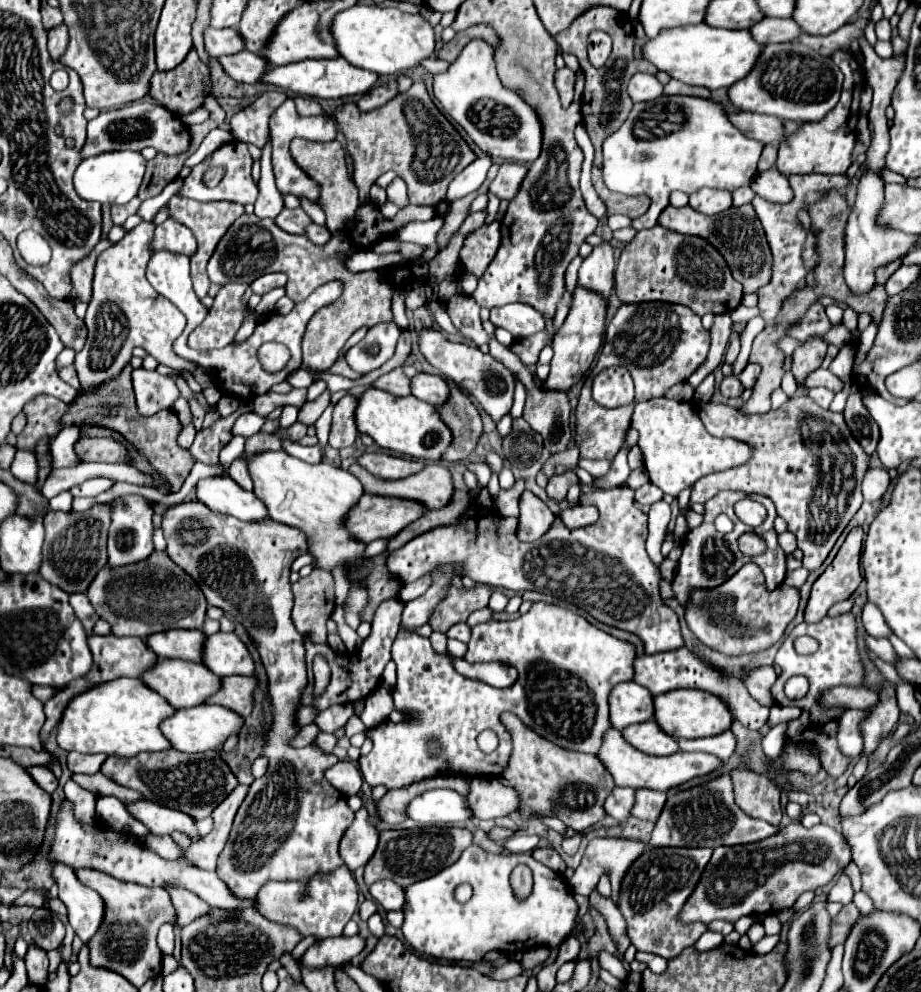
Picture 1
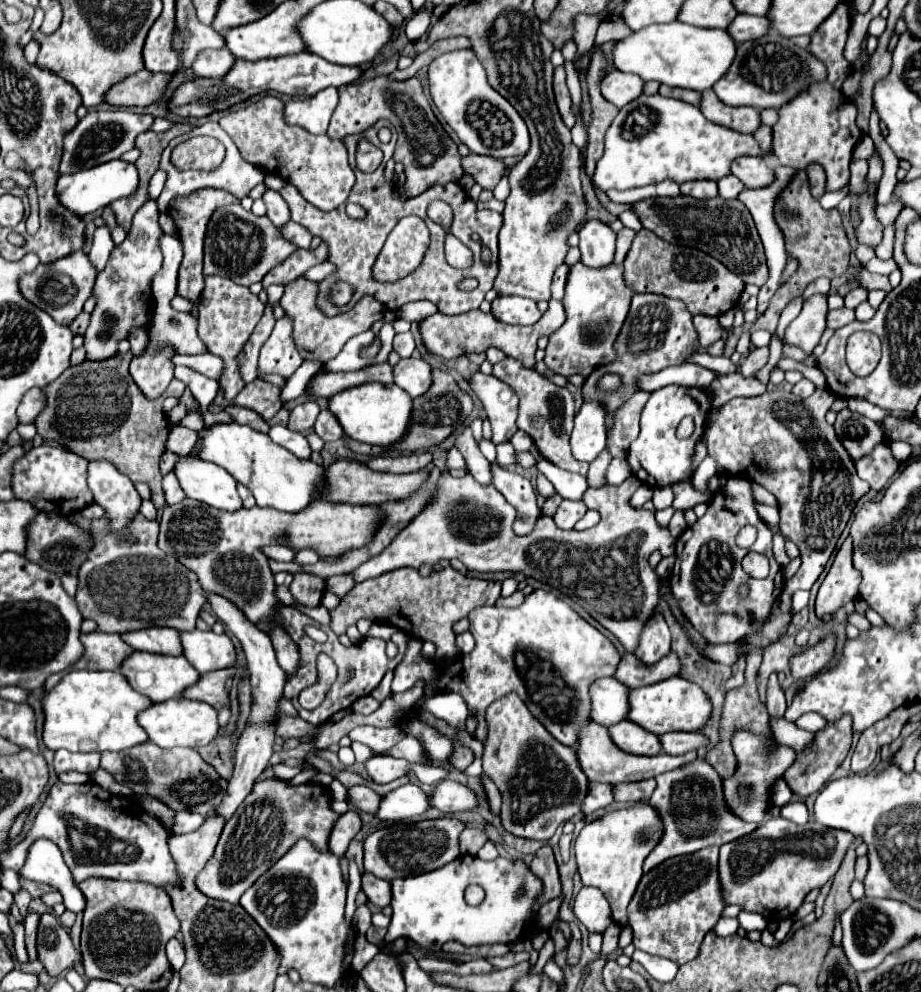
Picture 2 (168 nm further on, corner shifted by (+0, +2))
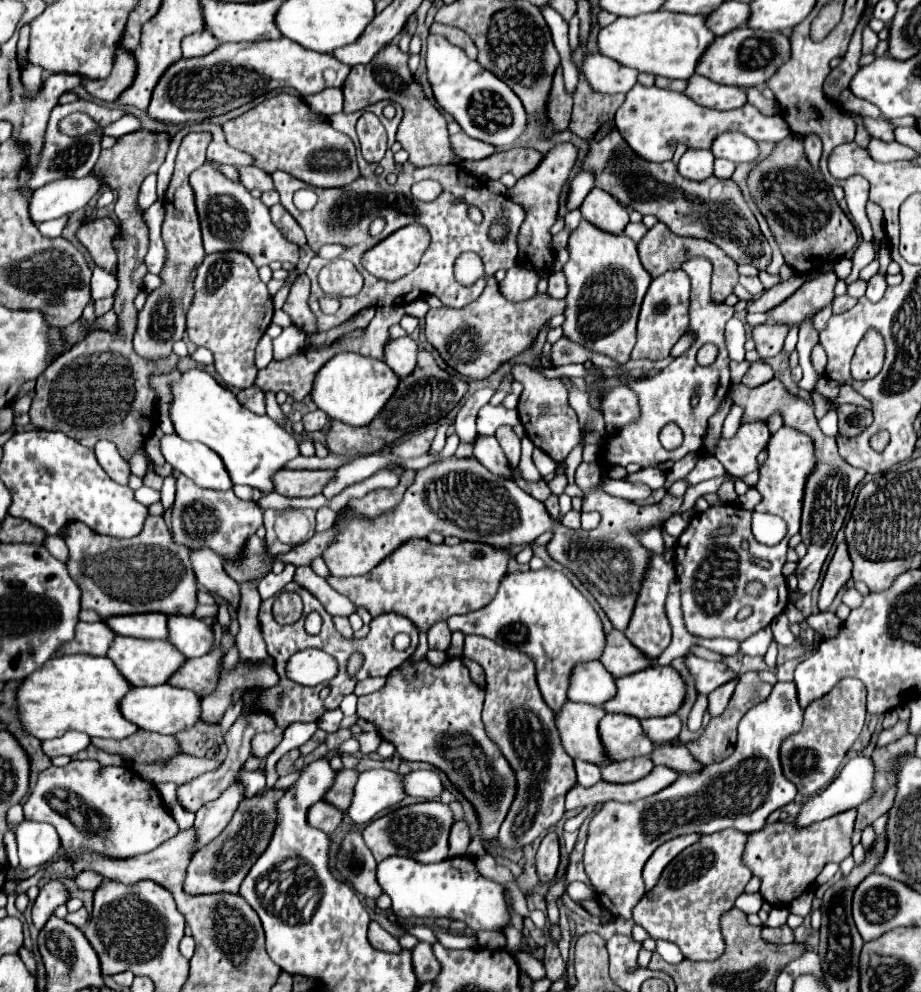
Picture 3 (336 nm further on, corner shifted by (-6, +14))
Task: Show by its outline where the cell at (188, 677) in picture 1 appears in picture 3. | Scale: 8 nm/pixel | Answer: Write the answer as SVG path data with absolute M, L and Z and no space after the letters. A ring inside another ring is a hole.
M114 636L106 656L114 662L118 672L132 686L160 686L160 684L168 682L172 672L176 672L182 666L182 662L186 660L166 640L138 640L138 638L128 638L128 636Z

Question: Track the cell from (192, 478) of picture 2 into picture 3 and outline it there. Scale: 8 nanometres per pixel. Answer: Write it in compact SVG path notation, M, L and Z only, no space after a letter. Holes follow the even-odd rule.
M166 434L160 440L160 452L176 472L188 476L198 486L212 490L232 488L224 462L208 446L200 442L180 440L176 434Z

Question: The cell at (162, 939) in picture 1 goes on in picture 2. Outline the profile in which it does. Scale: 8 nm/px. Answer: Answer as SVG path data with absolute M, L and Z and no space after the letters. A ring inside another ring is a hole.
M170 938L168 944L166 944L166 954L168 954L168 960L172 964L174 970L180 970L182 964L184 964L184 946L176 940L176 938Z

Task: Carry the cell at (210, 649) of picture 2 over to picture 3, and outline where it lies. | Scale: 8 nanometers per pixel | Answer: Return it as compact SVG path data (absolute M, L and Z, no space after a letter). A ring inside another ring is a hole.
M168 614L168 642L186 658L204 656L212 648L212 628L194 616Z

